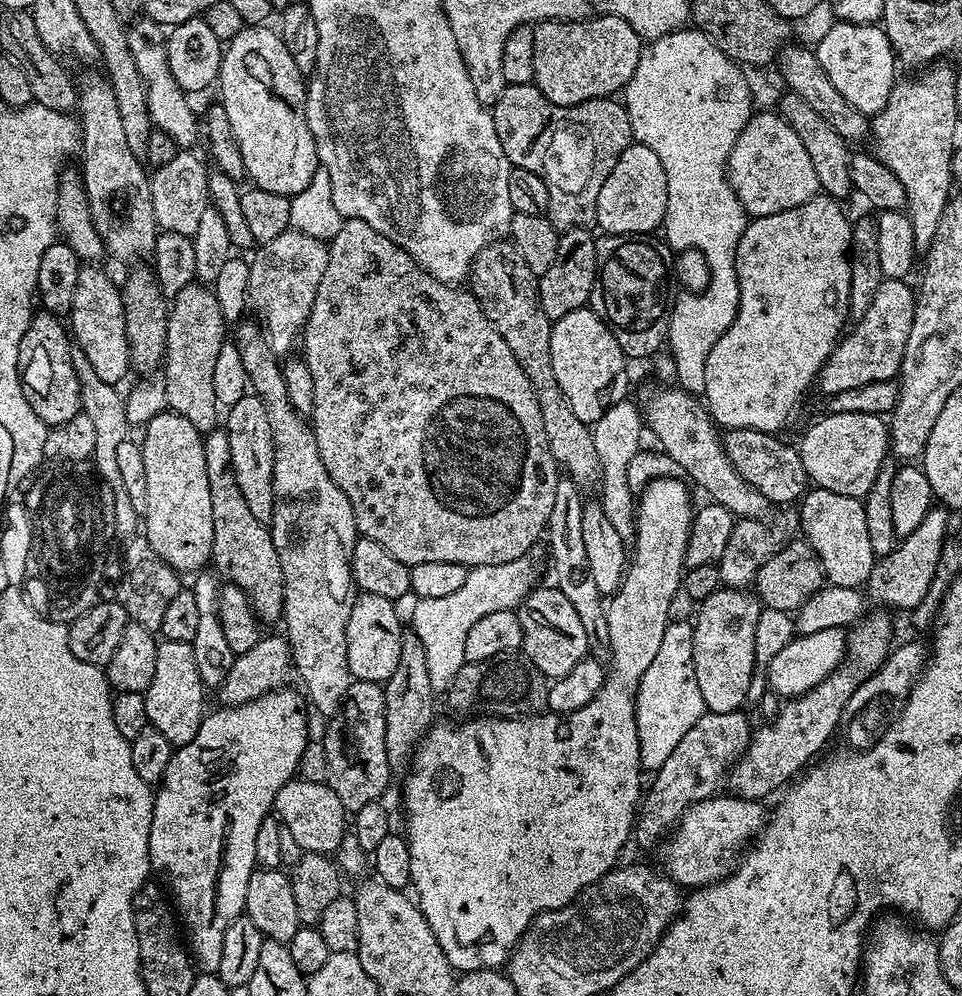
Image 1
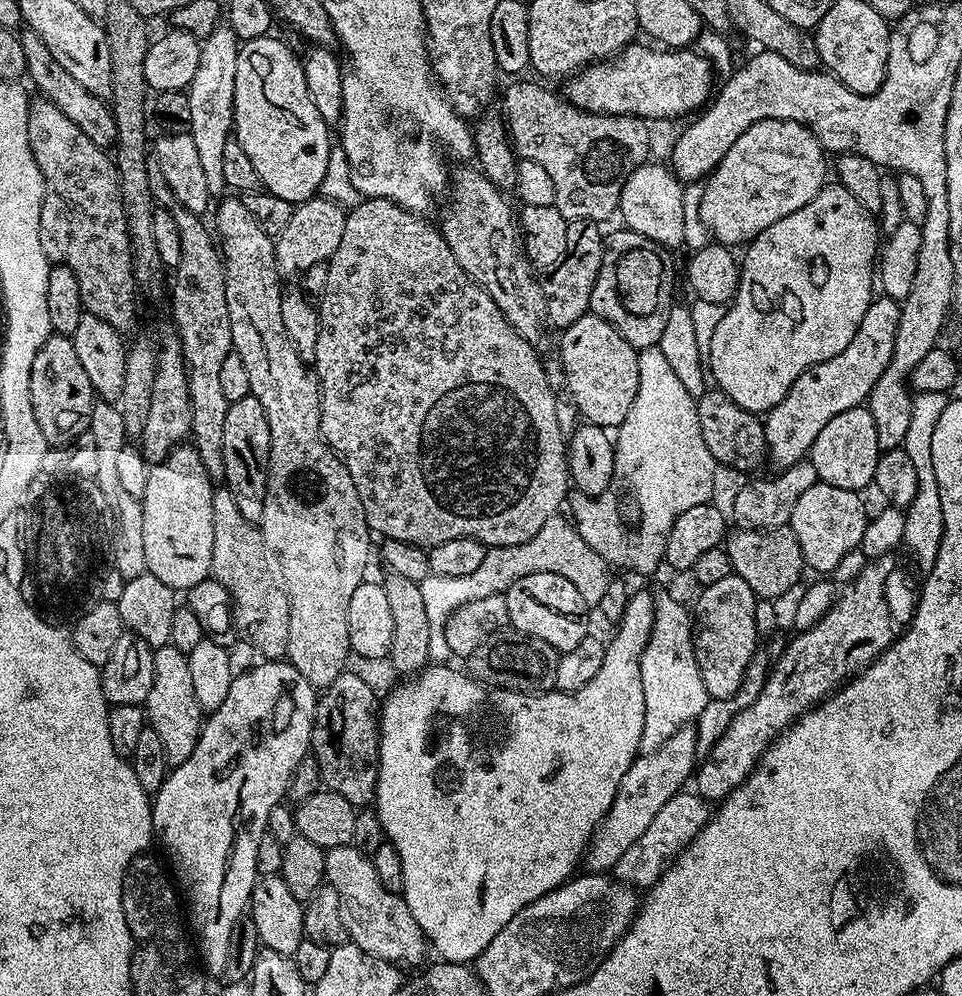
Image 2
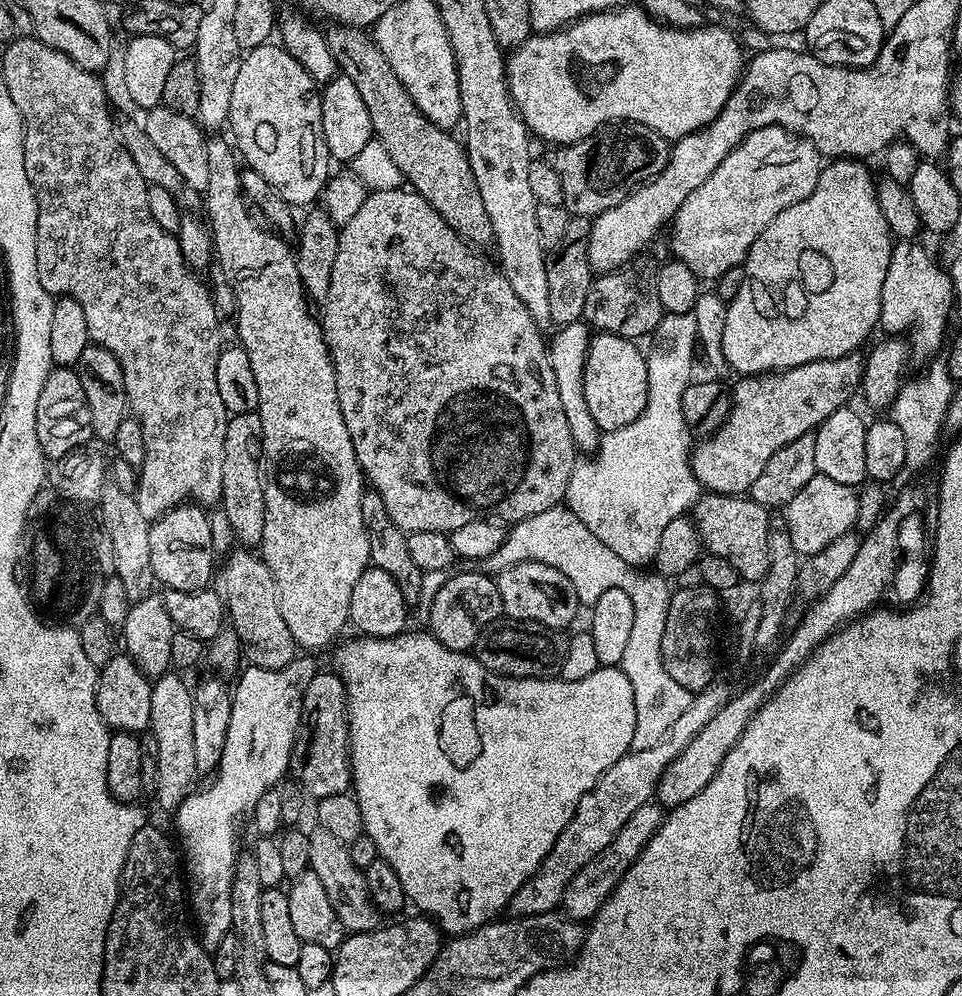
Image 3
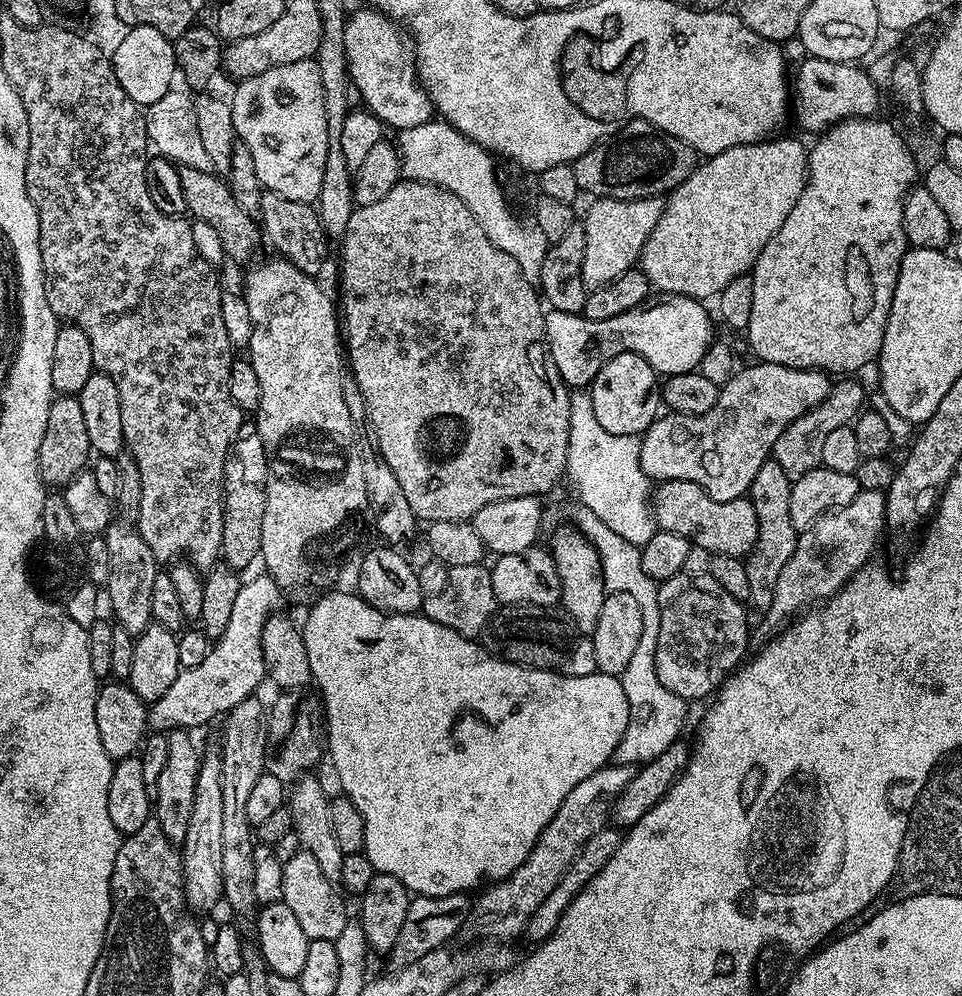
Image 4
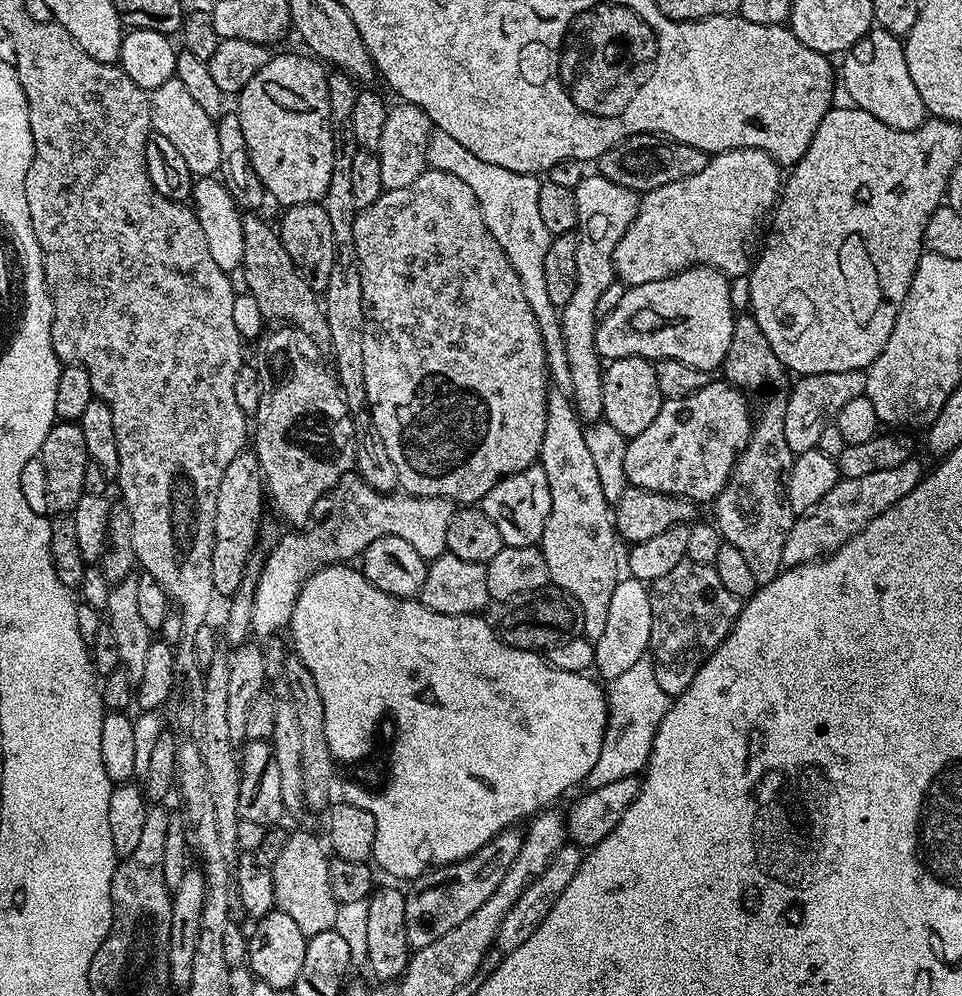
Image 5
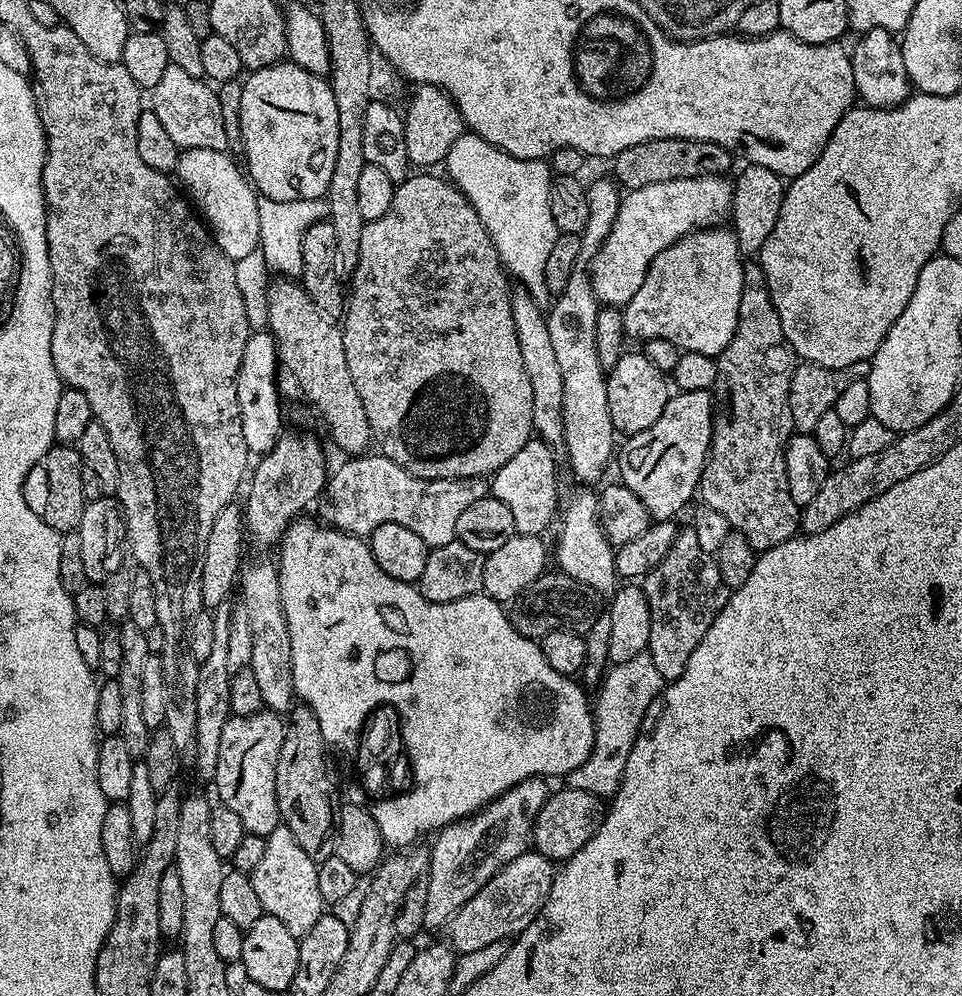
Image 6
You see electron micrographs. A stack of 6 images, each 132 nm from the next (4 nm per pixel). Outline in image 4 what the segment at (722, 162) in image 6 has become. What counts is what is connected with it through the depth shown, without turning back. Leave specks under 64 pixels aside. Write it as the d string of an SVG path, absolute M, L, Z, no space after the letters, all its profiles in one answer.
M629 119L612 135L597 142L572 164L581 193L592 198L609 196L615 200L663 197L677 188L698 167L698 154L689 144L658 130L645 120Z

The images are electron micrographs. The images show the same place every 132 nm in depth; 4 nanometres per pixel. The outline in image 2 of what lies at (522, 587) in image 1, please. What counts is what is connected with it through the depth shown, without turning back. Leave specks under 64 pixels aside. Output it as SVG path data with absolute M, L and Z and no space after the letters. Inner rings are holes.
M560 514L551 516L546 526L542 526L542 530L538 530L538 534L530 538L530 542L522 542L518 546L505 548L488 548L486 558L482 558L478 570L473 570L470 574L462 574L462 578L446 578L430 574L419 584L422 599L426 605L426 619L430 622L429 661L444 662L452 656L450 646L446 646L444 627L450 614L454 614L454 610L478 598L499 596L507 592L510 586L514 586L518 578L526 578L526 574L549 572L562 574L562 578L571 580L576 580L578 576L581 592L592 598L599 598L603 594L610 581L609 569L604 559L585 542L582 534L578 534L575 523L568 518L563 520L562 517L563 515ZM576 568L580 568L580 576L576 573Z

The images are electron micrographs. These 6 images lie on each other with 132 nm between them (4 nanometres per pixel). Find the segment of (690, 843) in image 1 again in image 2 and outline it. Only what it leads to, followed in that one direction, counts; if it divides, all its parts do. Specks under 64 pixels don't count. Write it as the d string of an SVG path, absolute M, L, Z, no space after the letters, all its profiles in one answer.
M681 790L674 794L674 798L670 798L670 802L662 806L662 810L658 810L654 822L650 822L650 830L646 830L646 834L642 834L642 838L638 838L638 842L634 842L634 846L630 846L630 850L626 850L622 858L618 858L614 869L615 879L623 884L630 884L637 890L653 888L668 865L706 826L709 815L709 801L704 800L695 791Z

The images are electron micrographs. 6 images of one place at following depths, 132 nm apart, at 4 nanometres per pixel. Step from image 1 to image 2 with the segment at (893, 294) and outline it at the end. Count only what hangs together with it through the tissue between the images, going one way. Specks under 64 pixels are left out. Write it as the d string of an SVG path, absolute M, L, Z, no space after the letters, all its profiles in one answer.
M873 299L854 338L850 338L850 346L826 362L810 365L792 383L786 398L782 398L778 406L768 411L763 421L766 456L769 461L773 460L777 464L777 469L789 468L805 459L812 451L814 438L818 438L822 426L826 426L830 418L838 418L838 414L861 407L867 401L870 390L874 390L874 382L882 378L882 370L886 370L892 361L894 334L898 334L899 317L900 304L897 301Z

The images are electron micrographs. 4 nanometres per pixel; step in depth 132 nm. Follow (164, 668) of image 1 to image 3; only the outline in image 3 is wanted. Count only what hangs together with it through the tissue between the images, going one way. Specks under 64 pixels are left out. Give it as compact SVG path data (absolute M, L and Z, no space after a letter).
M170 670L166 674L152 680L152 693L150 694L150 722L148 728L158 741L158 778L156 779L156 794L154 803L168 814L175 813L178 805L197 787L196 779L201 775L194 762L194 702L193 689L183 680L181 673Z

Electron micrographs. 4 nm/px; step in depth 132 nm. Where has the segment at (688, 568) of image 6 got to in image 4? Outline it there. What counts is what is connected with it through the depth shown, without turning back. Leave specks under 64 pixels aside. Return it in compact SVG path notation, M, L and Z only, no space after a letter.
M708 573L674 575L661 581L658 590L658 682L685 702L710 696L745 659L748 636L750 640L752 634L747 609L743 601L727 593Z

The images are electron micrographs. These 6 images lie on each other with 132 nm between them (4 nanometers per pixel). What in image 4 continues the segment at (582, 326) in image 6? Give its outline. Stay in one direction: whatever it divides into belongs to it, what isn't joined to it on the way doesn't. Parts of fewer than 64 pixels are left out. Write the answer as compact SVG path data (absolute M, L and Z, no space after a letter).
M609 196L591 201L588 213L583 213L582 223L586 234L586 254L582 254L582 282L589 288L601 288L614 278L633 271L637 267L650 230L658 226L665 201L659 196L647 196L641 200L615 200Z

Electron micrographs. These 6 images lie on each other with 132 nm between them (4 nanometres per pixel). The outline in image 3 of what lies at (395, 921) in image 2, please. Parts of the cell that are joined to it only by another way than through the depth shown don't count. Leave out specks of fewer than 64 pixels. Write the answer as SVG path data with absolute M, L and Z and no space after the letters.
M318 826L308 832L308 837L310 838L310 870L318 874L327 896L330 897L330 906L334 906L334 914L337 914L345 931L371 932L379 927L380 913L370 898L370 890L366 890L364 869L354 866L348 845L338 842L334 834L326 834L326 830Z

